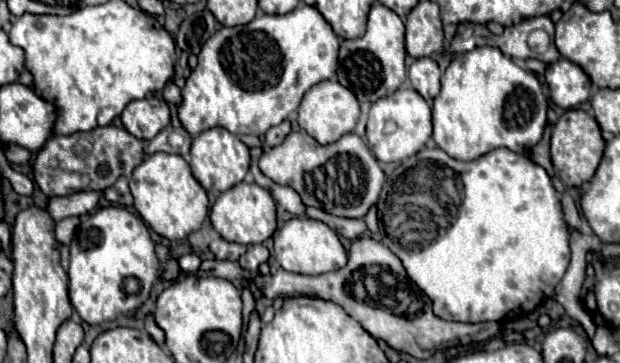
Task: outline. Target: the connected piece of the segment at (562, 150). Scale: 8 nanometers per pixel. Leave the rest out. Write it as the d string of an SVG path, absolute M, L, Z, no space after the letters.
M568 110L564 116L560 116L552 130L550 152L554 170L558 178L564 182L564 186L582 186L594 176L604 152L604 138L600 134L598 122L584 110Z

